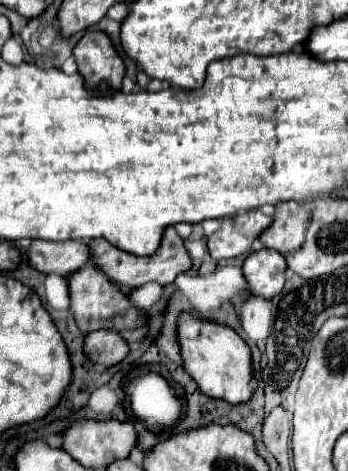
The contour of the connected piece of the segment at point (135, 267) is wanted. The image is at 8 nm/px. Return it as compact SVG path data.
M174 227L166 229L160 249L150 257L136 257L132 253L124 253L122 249L108 245L108 241L98 241L98 239L90 241L88 245L92 249L92 263L98 265L110 281L118 283L118 287L124 287L124 289L136 289L150 281L156 281L160 285L170 285L170 283L174 283L176 275L180 275L192 267L192 259L184 247L184 239L176 233Z

